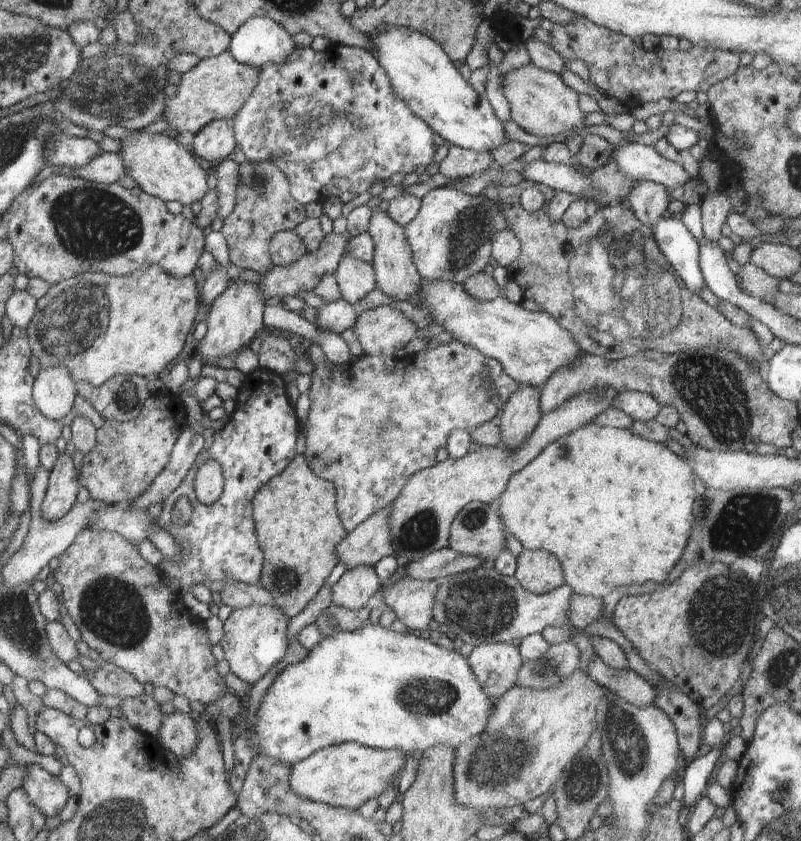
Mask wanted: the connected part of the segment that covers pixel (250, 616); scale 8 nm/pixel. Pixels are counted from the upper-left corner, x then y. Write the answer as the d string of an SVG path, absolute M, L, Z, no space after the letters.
M248 606L233 610L223 624L224 637L219 644L232 674L253 687L285 658L288 644L285 618L281 610L274 606Z

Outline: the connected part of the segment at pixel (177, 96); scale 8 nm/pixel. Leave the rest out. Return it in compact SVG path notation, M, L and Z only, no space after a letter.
M229 51L200 60L186 74L182 74L180 83L176 85L175 94L166 100L161 120L164 120L170 128L176 129L178 134L187 132L192 135L198 134L204 126L216 119L231 122L236 112L254 92L258 84L258 74L260 68L237 62Z

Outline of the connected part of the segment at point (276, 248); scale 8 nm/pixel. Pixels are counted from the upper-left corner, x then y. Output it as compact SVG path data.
M295 231L278 232L270 240L270 257L272 266L290 266L308 254L306 245Z

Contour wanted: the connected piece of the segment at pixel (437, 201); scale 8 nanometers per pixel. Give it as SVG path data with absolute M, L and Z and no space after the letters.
M439 187L428 192L420 202L420 211L412 222L408 222L404 226L404 231L410 248L412 250L412 261L414 267L418 270L420 277L428 282L434 280L444 280L444 282L452 282L452 284L463 285L470 276L484 272L485 267L492 258L492 238L502 232L509 230L508 222L504 218L504 214L500 212L499 195L485 196L466 195L456 188Z

